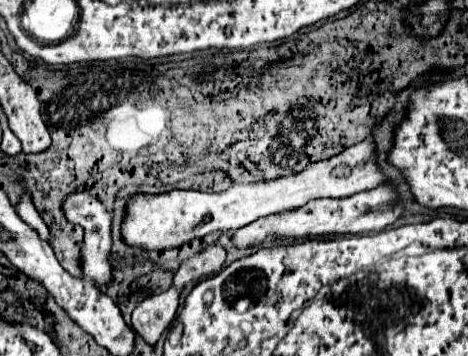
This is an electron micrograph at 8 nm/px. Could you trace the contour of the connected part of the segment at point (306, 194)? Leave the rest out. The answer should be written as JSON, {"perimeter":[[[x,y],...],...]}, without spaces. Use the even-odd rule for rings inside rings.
{"perimeter":[[[371,139],[349,147],[333,159],[311,163],[305,171],[273,181],[259,181],[249,185],[233,185],[223,193],[211,195],[201,191],[171,191],[163,195],[135,195],[127,207],[123,223],[123,239],[131,247],[147,251],[165,251],[179,247],[195,237],[205,237],[213,231],[241,229],[261,217],[297,209],[313,199],[323,197],[349,197],[353,193],[373,189],[387,183],[389,177],[381,173],[375,159],[375,143]]]}

